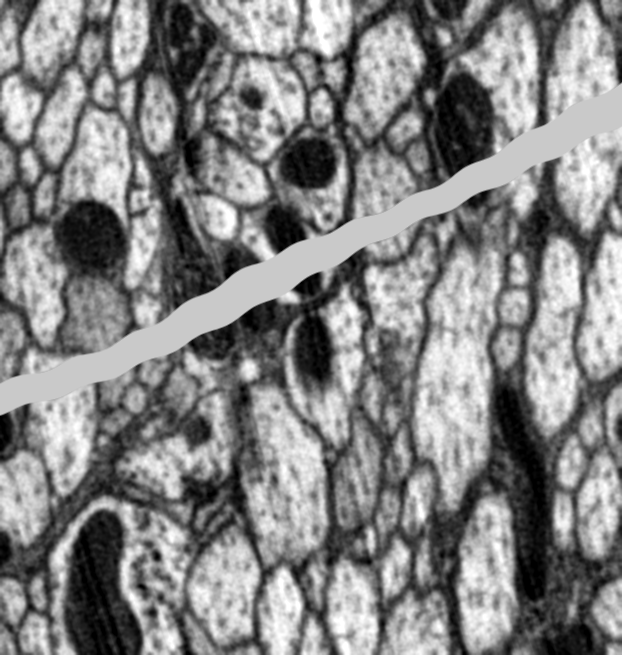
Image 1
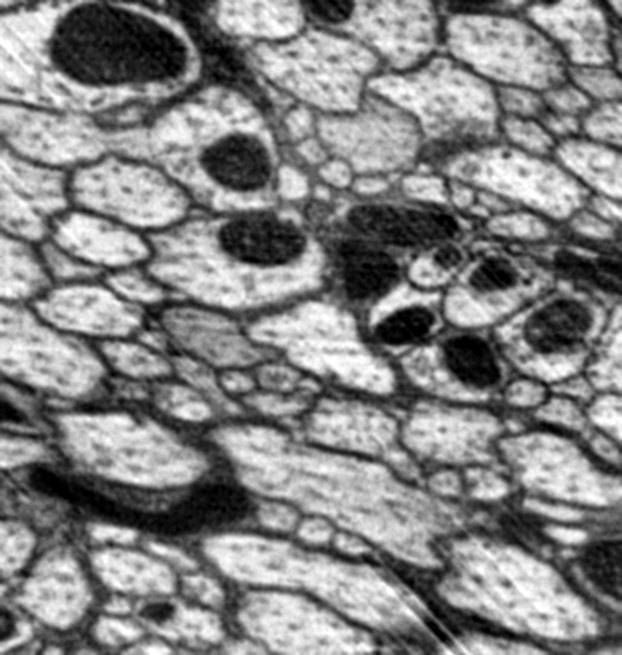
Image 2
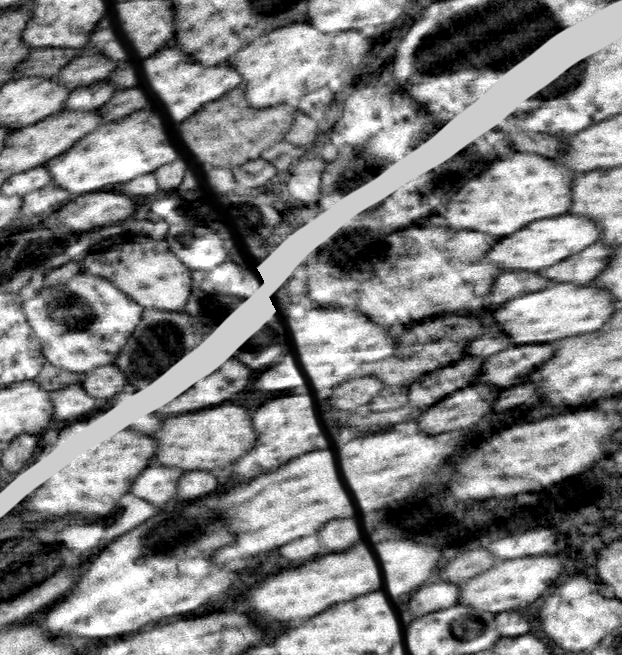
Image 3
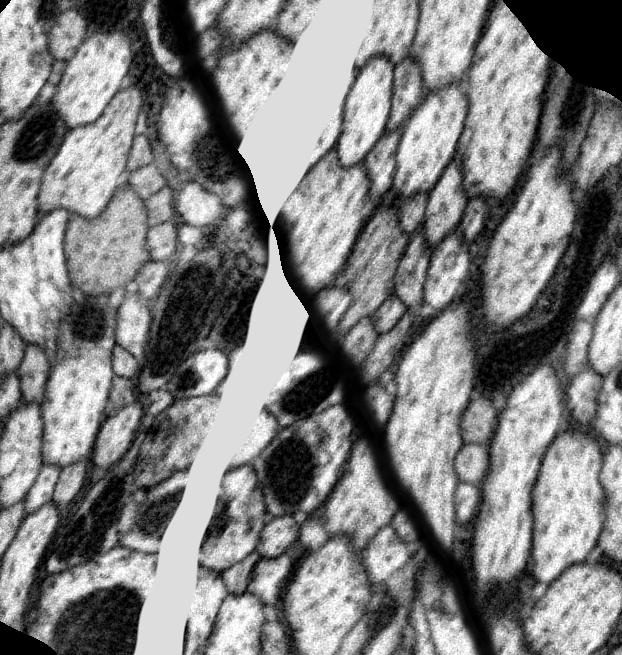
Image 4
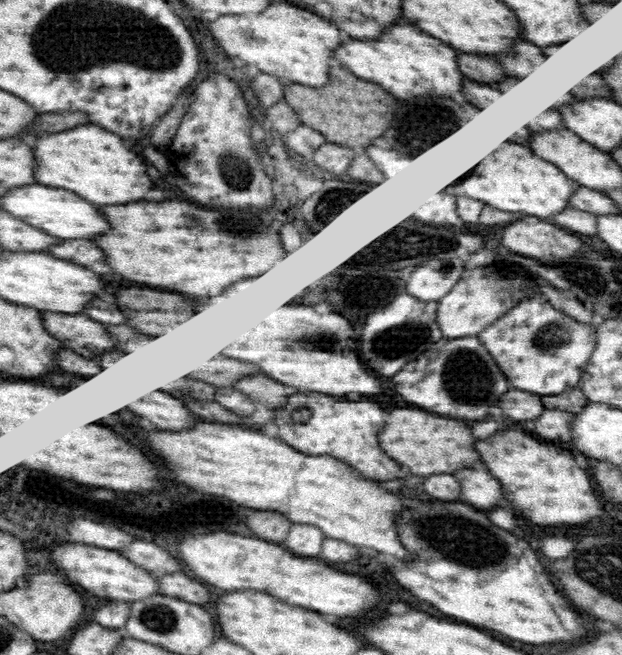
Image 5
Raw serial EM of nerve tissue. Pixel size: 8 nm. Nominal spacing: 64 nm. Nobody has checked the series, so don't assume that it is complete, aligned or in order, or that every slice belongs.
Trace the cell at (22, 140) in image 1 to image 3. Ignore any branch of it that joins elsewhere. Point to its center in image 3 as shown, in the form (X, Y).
(25, 102)

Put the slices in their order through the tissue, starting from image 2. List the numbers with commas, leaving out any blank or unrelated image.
2, 4, 3, 5, 1

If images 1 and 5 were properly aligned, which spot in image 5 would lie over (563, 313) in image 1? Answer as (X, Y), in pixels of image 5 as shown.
(282, 584)

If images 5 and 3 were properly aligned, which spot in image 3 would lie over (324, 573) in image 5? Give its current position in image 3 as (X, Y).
(322, 569)

